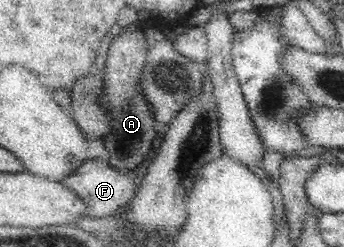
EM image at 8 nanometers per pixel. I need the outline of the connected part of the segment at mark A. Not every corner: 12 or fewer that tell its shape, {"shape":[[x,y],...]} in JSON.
{"shape":[[133,25],[112,41],[98,104],[107,163],[137,169],[157,139]]}

